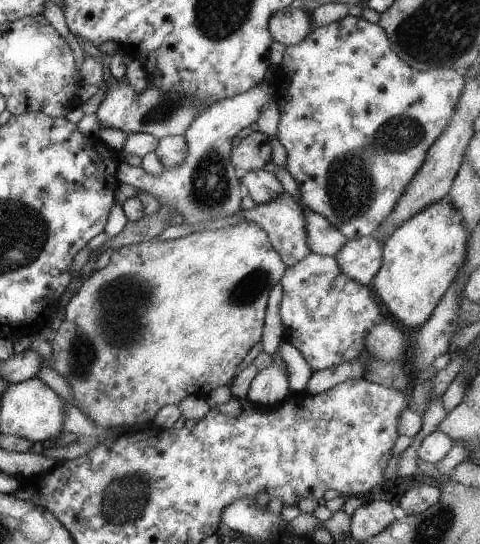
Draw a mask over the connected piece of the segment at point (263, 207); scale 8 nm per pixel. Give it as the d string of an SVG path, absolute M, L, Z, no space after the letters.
M284 190L266 203L254 205L250 209L239 209L235 214L246 221L253 221L263 228L271 246L286 267L293 266L293 264L298 263L299 260L304 259L310 253L306 243L303 208L301 208L297 200Z

